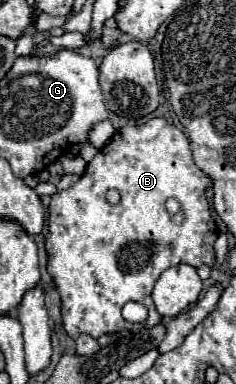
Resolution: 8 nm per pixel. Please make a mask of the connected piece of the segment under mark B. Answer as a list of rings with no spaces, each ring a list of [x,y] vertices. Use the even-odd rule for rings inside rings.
[[[155,117],[143,125],[126,125],[119,129],[111,141],[87,163],[81,179],[73,187],[51,197],[49,235],[45,239],[45,247],[49,251],[47,271],[61,295],[63,327],[71,339],[77,339],[81,333],[101,337],[121,329],[135,329],[133,323],[127,323],[121,317],[121,309],[127,301],[135,301],[147,307],[149,317],[143,327],[149,329],[157,325],[161,317],[151,301],[151,291],[159,275],[179,263],[187,263],[191,267],[217,265],[213,249],[217,239],[217,225],[211,217],[209,201],[205,195],[211,185],[211,177],[203,173],[191,159],[191,143],[187,135],[175,123]],[[109,189],[121,191],[119,205],[107,203],[105,193]],[[171,197],[181,203],[183,223],[175,223],[165,209],[165,201]]]

